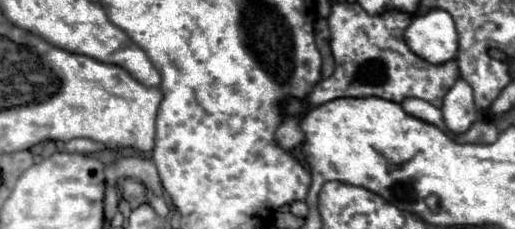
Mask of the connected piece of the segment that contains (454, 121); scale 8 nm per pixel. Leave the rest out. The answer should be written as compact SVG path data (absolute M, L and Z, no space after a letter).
M457 79L457 83L443 97L443 119L453 133L465 133L477 119L477 107L473 101L473 91L467 81Z

